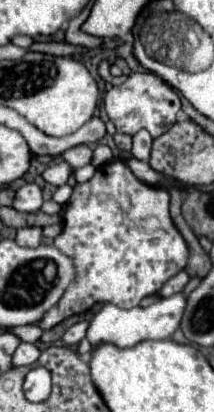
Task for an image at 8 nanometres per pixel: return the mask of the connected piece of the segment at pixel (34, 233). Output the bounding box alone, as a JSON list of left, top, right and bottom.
[16,227,42,247]

